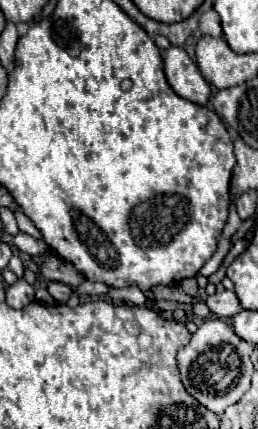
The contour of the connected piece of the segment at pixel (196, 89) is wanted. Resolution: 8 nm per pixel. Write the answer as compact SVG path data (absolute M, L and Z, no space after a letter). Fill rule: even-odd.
M169 46L163 50L163 72L169 86L181 98L205 106L211 96L209 82L199 74L199 68L193 64L189 54L179 46Z

